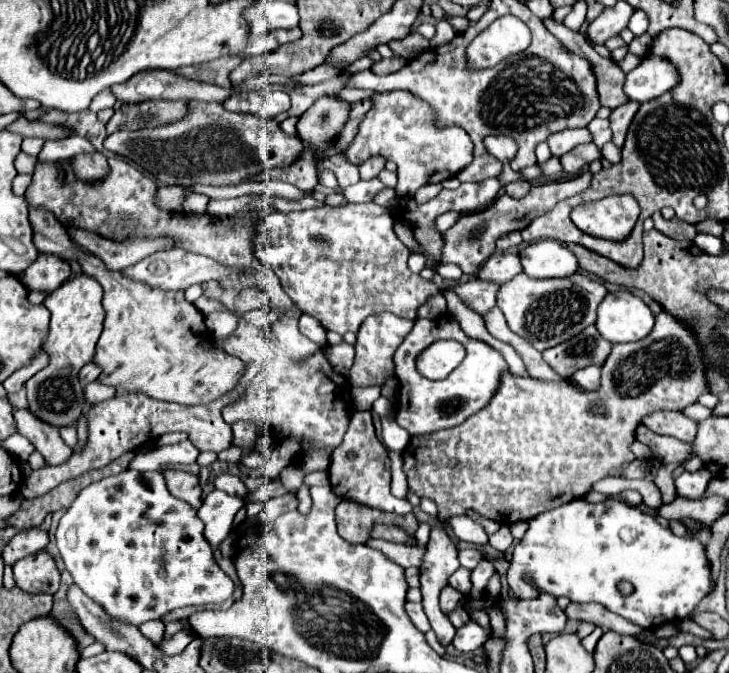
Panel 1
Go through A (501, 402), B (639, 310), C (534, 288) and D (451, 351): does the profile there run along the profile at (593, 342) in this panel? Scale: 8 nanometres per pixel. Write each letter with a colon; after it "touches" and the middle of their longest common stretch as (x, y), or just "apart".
A: touches (608, 355)
B: touches (601, 335)
C: touches (568, 339)
D: apart

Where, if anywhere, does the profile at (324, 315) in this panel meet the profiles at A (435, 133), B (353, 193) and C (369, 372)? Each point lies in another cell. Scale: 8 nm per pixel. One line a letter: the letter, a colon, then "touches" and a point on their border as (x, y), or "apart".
A: touches (391, 212)
B: touches (359, 203)
C: touches (381, 313)

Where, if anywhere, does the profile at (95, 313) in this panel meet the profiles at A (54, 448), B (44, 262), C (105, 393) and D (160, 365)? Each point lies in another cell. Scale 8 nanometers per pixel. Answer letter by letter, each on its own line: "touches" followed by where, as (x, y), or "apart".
A: touches (41, 419)
B: touches (59, 285)
C: touches (84, 397)
D: touches (102, 307)

